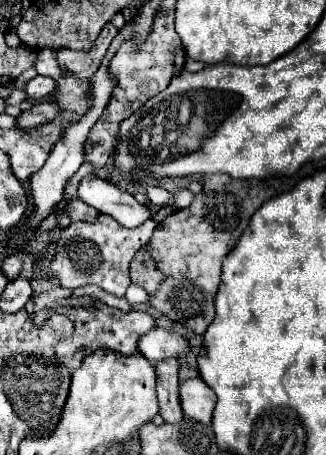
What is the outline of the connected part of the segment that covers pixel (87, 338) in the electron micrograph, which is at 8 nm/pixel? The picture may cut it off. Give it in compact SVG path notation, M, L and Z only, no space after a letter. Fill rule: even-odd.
M96 302L88 308L80 308L76 312L74 334L56 346L56 358L64 368L76 370L80 366L80 360L84 356L88 356L90 352L94 352L96 348L108 348L112 352L122 352L124 356L130 356L136 352L138 338L154 326L156 326L156 322L148 312L138 312L138 310L122 312L122 310L106 306L104 302Z

